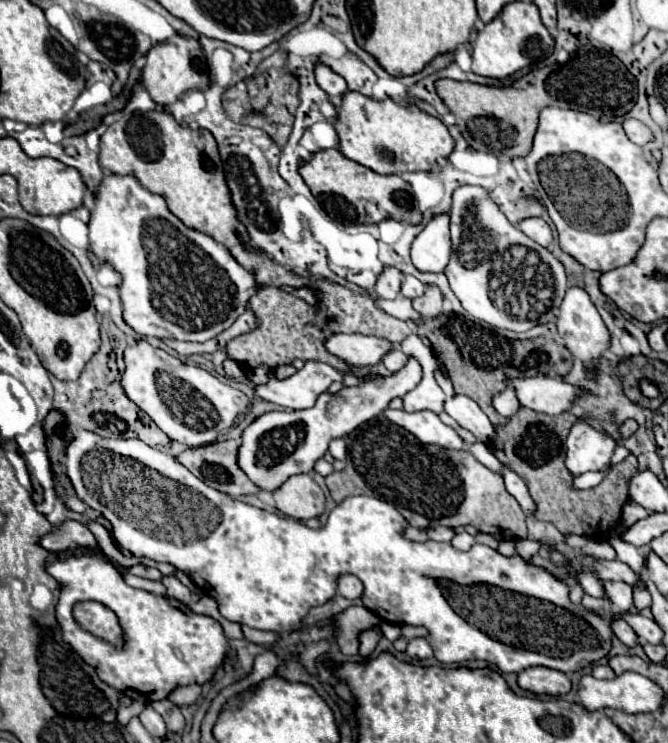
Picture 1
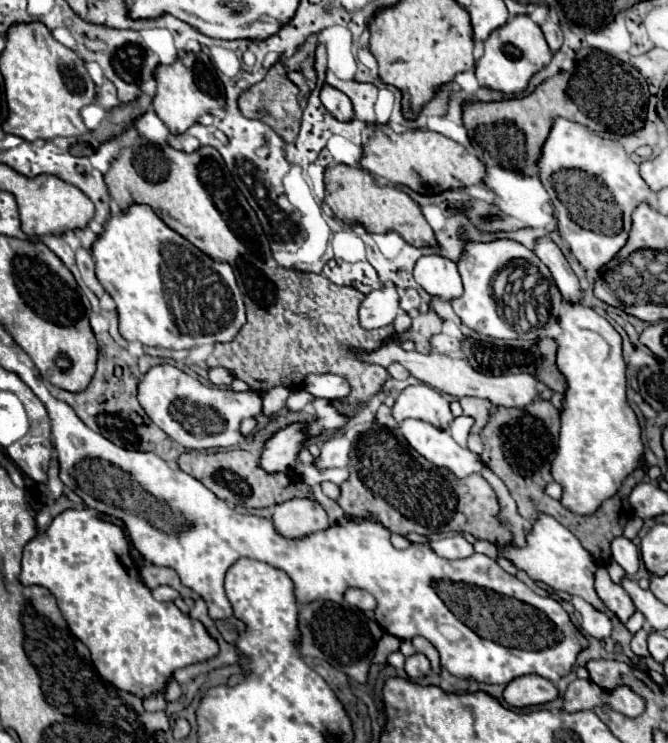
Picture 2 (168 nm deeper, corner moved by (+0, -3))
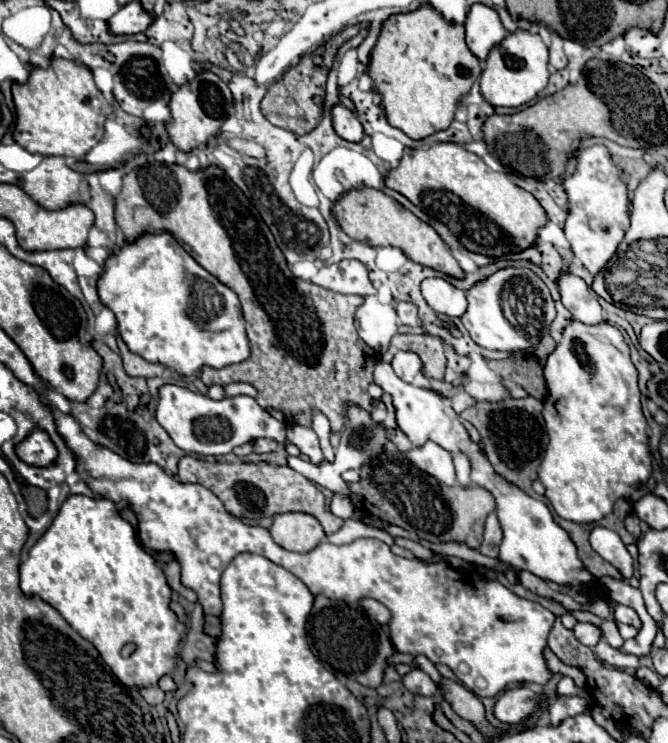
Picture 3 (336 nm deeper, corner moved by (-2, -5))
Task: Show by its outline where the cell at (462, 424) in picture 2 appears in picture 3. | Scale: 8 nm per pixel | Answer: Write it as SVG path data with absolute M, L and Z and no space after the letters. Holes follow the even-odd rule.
M456 452L454 454L454 466L456 466L456 478L458 478L458 484L462 486L468 486L470 484L470 460L466 454L462 452Z

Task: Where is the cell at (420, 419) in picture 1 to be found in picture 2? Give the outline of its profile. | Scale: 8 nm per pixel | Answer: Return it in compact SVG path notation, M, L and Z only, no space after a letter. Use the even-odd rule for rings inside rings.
M410 418L400 424L400 432L408 444L418 450L418 454L434 462L434 466L450 470L458 478L478 474L484 468L480 456L472 454L466 448L460 448L448 430L438 430L428 422Z

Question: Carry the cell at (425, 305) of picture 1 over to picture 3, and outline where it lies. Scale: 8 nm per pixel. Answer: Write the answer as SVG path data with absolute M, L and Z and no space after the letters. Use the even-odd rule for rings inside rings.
M396 334L390 342L398 350L408 350L420 356L422 374L428 378L442 380L446 368L444 342L432 334Z

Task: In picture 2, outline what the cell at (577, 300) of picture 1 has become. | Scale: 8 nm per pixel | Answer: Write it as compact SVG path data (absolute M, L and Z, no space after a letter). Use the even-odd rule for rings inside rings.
M564 302L560 312L562 334L558 336L558 370L566 378L564 408L560 410L560 438L558 452L552 462L552 478L562 486L562 506L574 514L594 514L598 506L612 498L624 478L644 464L644 444L640 438L640 424L634 410L626 404L626 364L622 358L622 336L610 322L588 306L574 306Z

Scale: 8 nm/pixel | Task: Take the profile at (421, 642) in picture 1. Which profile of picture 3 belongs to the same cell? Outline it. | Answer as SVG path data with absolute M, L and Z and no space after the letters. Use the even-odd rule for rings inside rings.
M412 668L404 678L402 678L404 686L412 692L412 694L420 694L420 696L432 696L436 694L438 686L436 682L420 668Z

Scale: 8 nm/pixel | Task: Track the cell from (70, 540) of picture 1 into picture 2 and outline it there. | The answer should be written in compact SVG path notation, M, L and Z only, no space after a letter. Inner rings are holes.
M68 508L60 512L44 534L32 538L24 546L22 572L18 578L24 586L34 582L48 588L54 594L72 634L88 646L100 676L114 684L118 690L130 692L138 698L148 698L156 692L164 692L164 686L174 670L210 660L218 654L218 644L206 632L202 622L182 614L174 602L154 600L150 588L140 580L124 530L112 522L100 520L92 508Z

